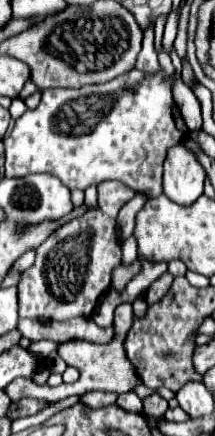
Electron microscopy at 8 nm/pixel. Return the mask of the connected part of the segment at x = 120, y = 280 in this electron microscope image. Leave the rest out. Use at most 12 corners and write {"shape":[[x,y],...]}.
{"shape":[[140,263],[118,265],[112,271],[112,287],[122,291],[124,285],[140,271]]}

